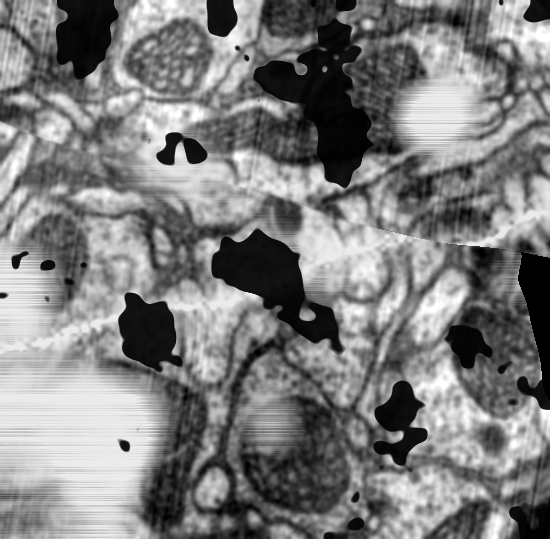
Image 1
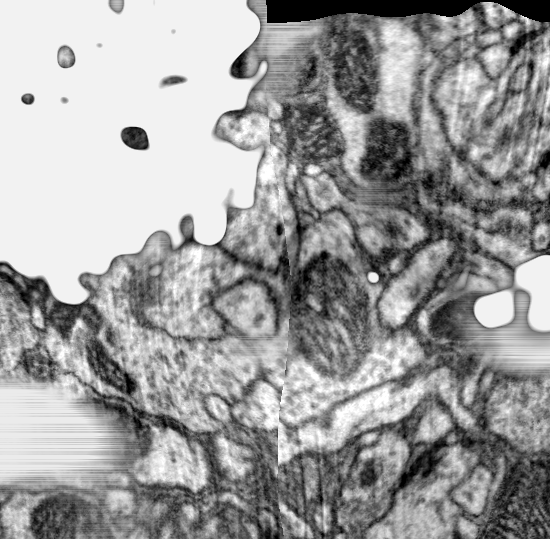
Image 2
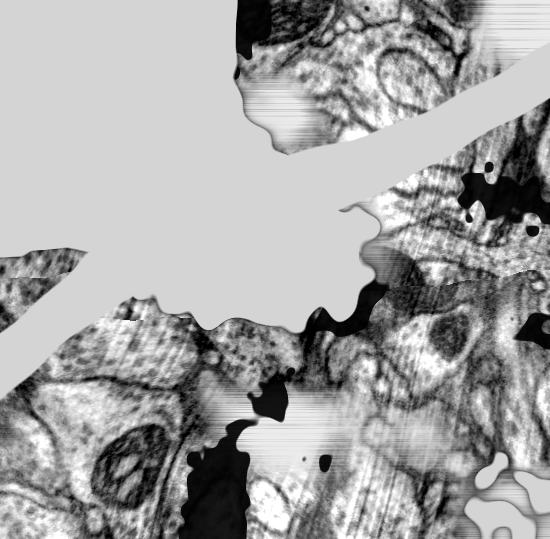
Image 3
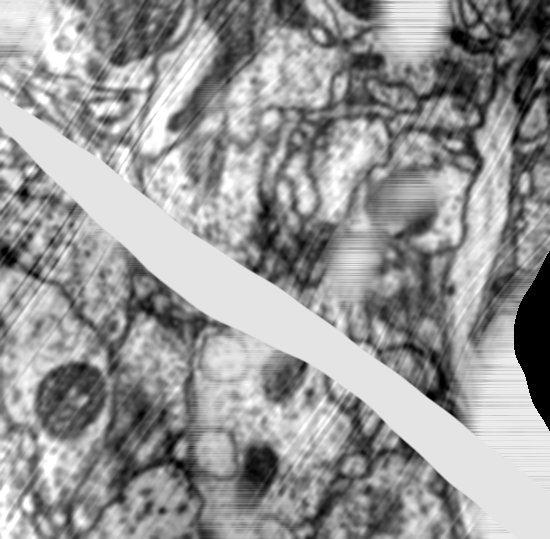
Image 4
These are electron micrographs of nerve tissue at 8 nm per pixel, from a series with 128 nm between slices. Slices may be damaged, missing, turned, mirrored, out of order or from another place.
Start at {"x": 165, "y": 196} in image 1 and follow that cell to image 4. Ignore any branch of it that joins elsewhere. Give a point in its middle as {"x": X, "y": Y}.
{"x": 271, "y": 122}

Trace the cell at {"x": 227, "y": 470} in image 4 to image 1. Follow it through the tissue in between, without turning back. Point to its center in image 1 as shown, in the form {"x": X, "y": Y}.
{"x": 213, "y": 489}

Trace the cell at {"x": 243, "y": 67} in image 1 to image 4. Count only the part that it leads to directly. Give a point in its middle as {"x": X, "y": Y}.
{"x": 316, "y": 6}

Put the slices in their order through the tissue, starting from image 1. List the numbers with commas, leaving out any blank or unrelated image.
1, 4, 3, 2

